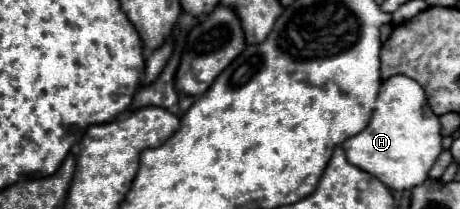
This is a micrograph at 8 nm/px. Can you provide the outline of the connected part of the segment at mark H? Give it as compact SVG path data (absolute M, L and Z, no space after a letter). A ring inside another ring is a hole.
M392 76L380 88L368 126L348 138L342 148L350 164L376 176L390 190L410 190L426 182L428 170L442 152L440 142L440 122L426 104L424 88L408 76Z

